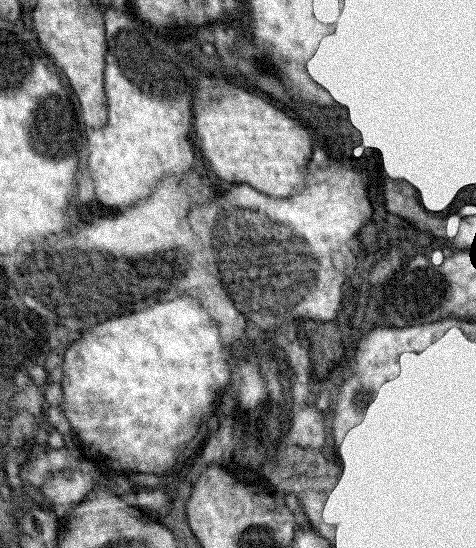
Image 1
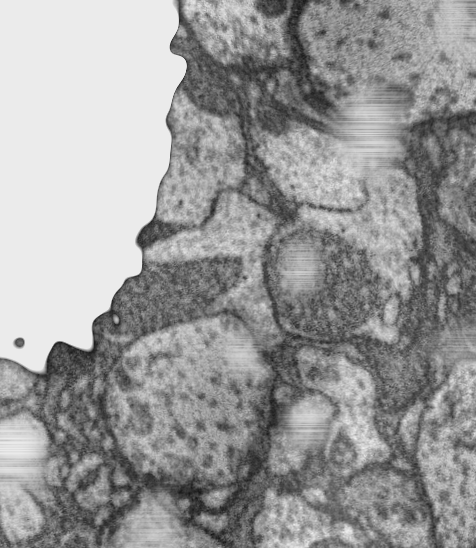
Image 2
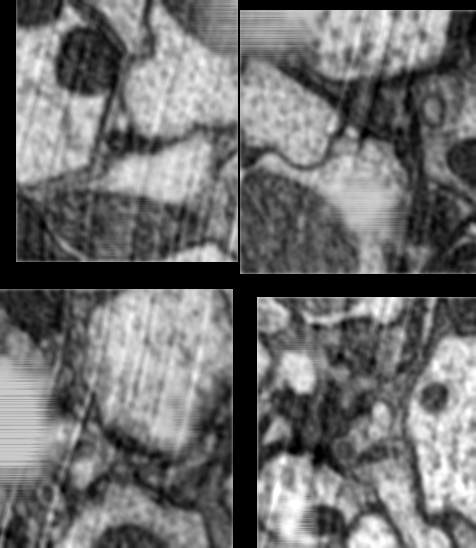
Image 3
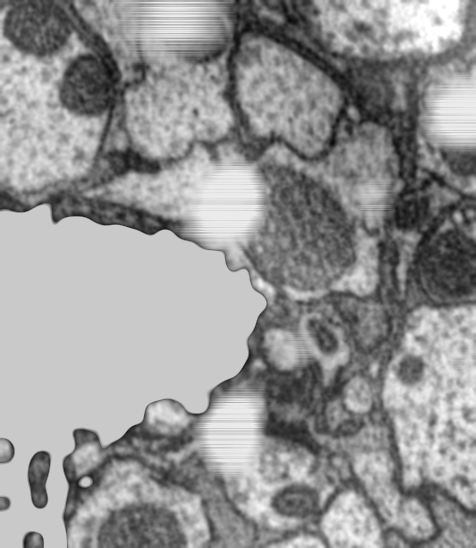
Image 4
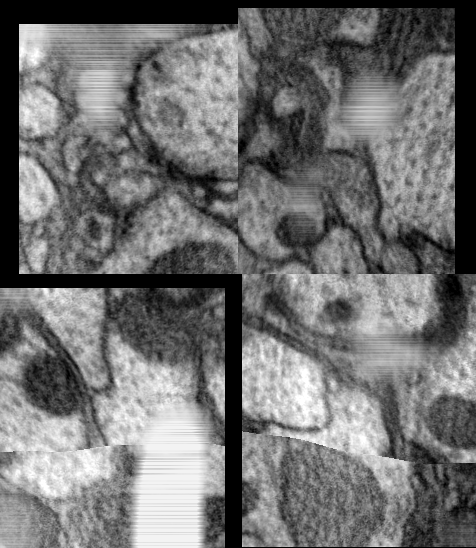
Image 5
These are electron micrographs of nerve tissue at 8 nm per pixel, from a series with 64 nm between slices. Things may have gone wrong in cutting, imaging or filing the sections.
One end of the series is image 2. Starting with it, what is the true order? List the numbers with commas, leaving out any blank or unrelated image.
2, 5, 1, 4, 3

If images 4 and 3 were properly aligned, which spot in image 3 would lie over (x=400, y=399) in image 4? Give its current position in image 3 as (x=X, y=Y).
(x=422, y=428)

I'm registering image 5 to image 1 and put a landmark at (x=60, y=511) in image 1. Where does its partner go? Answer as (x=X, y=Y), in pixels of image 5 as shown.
(x=122, y=214)

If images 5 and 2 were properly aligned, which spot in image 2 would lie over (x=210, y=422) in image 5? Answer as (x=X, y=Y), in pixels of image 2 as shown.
(x=257, y=184)

